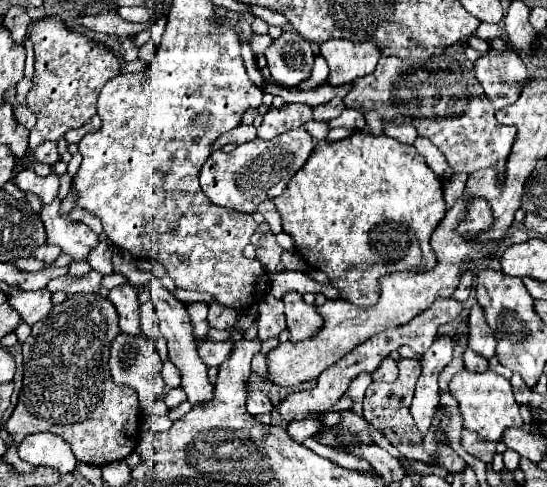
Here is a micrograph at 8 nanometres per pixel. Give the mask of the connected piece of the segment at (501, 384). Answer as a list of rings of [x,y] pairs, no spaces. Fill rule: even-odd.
[[[463,369],[451,379],[449,387],[453,391],[453,397],[459,403],[463,427],[469,431],[475,431],[485,441],[499,441],[509,427],[521,427],[523,425],[523,419],[519,415],[519,405],[513,397],[513,391],[511,391],[511,381],[505,379],[503,375],[497,375],[493,371],[469,373]]]

